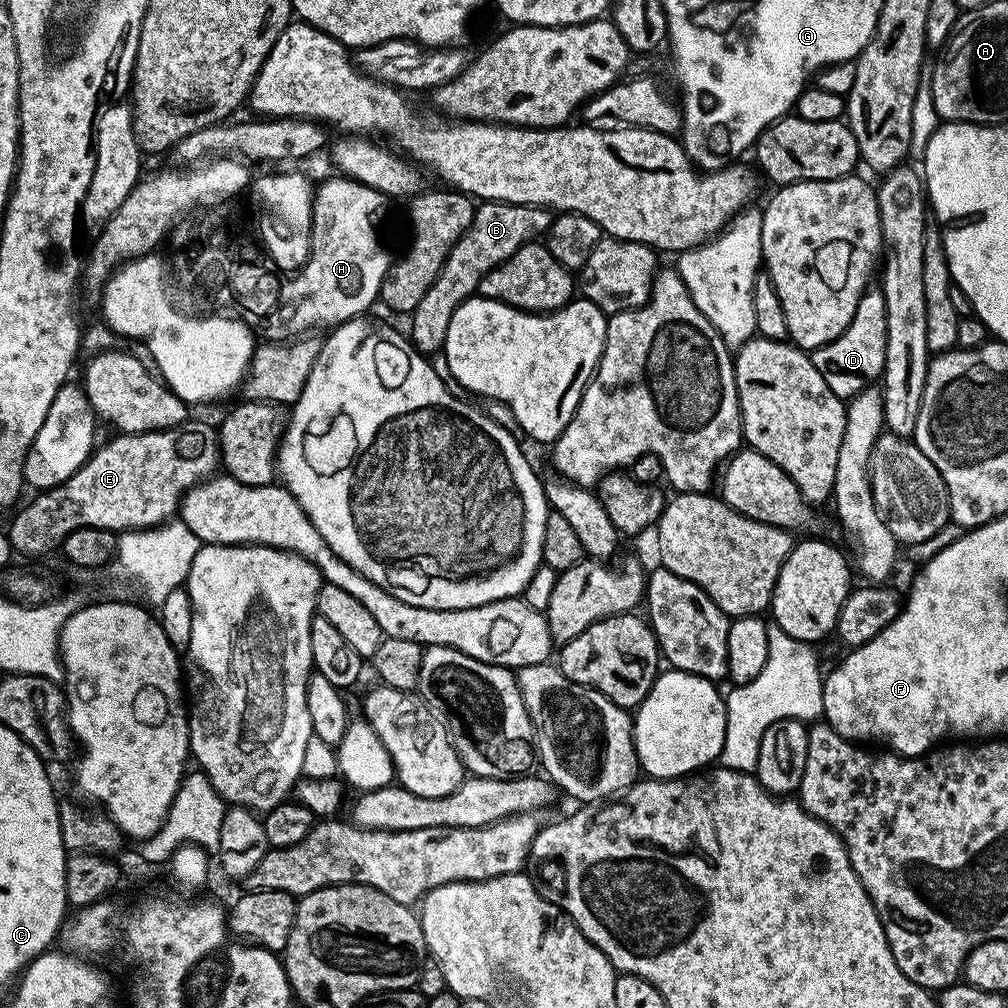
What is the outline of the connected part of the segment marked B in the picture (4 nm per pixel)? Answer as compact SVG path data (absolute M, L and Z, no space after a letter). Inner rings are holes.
M500 200L477 203L476 213L466 234L458 238L438 278L434 278L434 286L426 290L422 302L418 302L416 309L410 313L412 347L421 354L439 353L446 342L446 330L450 330L450 318L454 318L454 310L458 310L464 300L477 295L482 278L486 278L490 270L500 267L524 244L531 244L543 237L553 219L549 209L539 208L536 204L504 204Z

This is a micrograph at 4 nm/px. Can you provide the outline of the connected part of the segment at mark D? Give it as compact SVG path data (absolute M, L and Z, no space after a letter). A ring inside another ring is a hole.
M869 287L858 302L858 310L854 310L850 326L846 326L846 330L842 330L842 334L829 344L815 349L811 358L818 374L826 378L826 386L830 386L830 390L841 398L854 397L883 377L886 362L886 302L879 287Z

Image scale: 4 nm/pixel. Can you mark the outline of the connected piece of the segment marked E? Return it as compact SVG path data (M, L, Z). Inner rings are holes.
M195 418L161 432L120 434L105 448L97 447L88 461L65 484L41 491L12 521L6 525L13 553L24 556L44 556L63 545L64 540L79 528L105 528L114 533L138 528L155 528L175 517L180 501L195 484L217 475L221 467L220 445L215 427L207 428Z

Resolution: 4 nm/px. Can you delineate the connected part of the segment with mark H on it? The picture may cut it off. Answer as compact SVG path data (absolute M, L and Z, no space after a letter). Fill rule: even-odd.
M336 174L333 175L333 180L328 180L325 182L321 188L317 187L315 189L314 195L312 197L312 245L308 251L308 261L305 262L303 268L299 269L291 277L292 280L283 285L282 288L282 311L279 313L280 317L280 328L286 330L286 328L293 328L293 333L304 334L312 328L315 324L328 324L327 326L335 326L337 324L345 324L347 320L354 320L365 315L364 312L372 303L377 303L378 297L380 295L380 283L384 281L384 276L388 272L388 267L392 265L394 259L393 253L388 253L388 248L386 245L380 241L380 232L376 228L380 228L384 224L384 215L387 214L388 208L386 205L386 197L383 196L378 190L374 190L370 186L365 184L359 184L357 180L350 180L345 178L343 175Z

